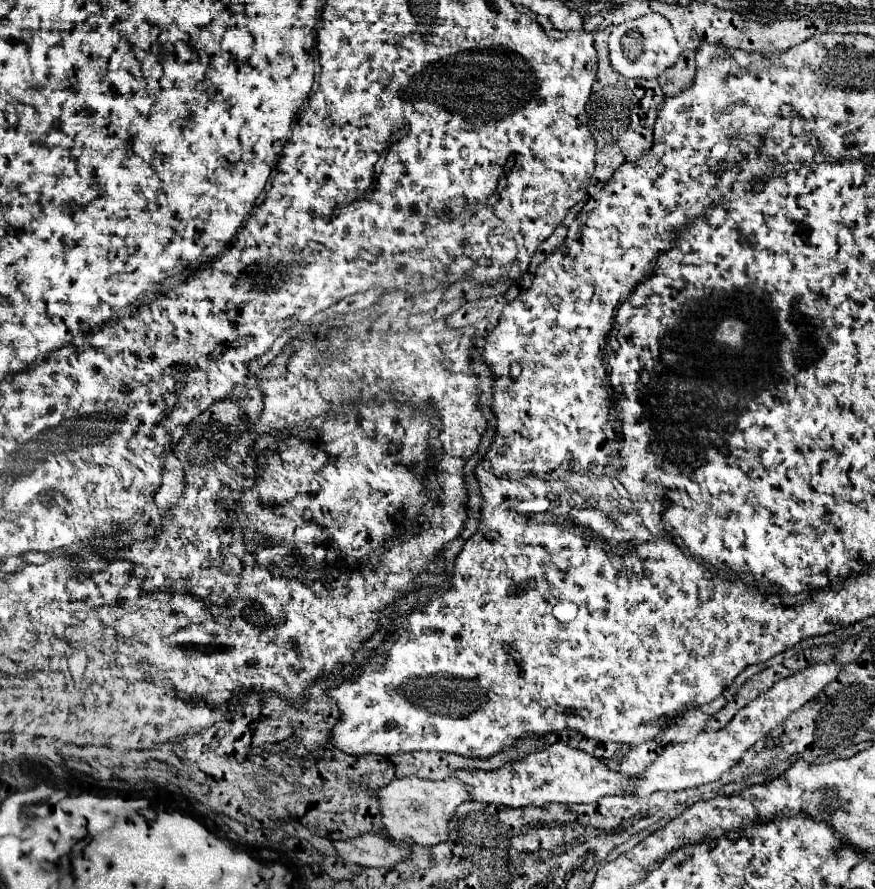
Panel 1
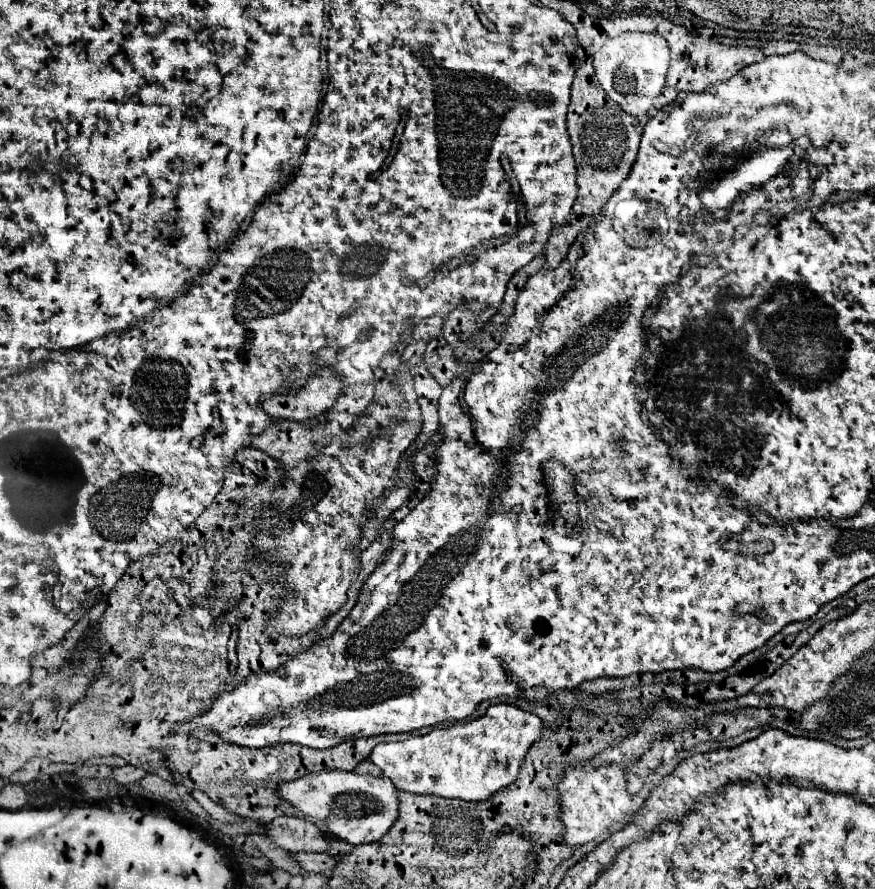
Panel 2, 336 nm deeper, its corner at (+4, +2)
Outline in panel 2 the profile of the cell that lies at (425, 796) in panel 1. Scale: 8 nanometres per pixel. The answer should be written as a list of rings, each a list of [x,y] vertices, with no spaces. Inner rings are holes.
[[[324,770],[300,780],[282,782],[278,794],[300,812],[322,820],[336,838],[354,846],[380,840],[394,826],[394,820],[398,820],[398,788],[384,776]]]

